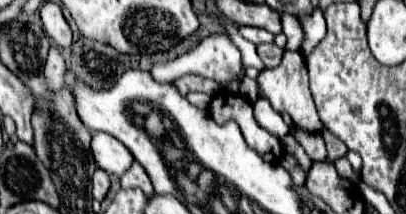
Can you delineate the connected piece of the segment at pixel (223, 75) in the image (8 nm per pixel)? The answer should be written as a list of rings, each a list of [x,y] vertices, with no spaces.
[[[213,33],[213,35],[205,37],[193,51],[177,57],[175,61],[153,65],[151,75],[153,75],[153,79],[159,79],[159,81],[173,81],[173,79],[179,79],[183,75],[195,73],[195,75],[203,75],[207,79],[213,79],[213,81],[225,85],[227,81],[235,79],[237,71],[241,71],[241,69],[243,69],[243,65],[241,65],[239,49],[233,45],[233,41],[229,39],[229,35],[227,33]]]

